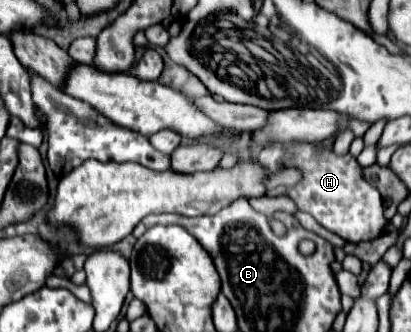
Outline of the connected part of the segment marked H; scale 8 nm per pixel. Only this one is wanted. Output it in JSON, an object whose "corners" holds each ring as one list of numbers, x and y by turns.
{"corners":[[311,143,289,147,289,153,293,153,293,159,287,159,287,163,303,171,303,181,289,189,289,197,297,203,299,211,311,213,317,223,339,235,345,243,371,241,385,233,389,221,383,215,381,195,363,179,361,165,353,155,317,151]]}

